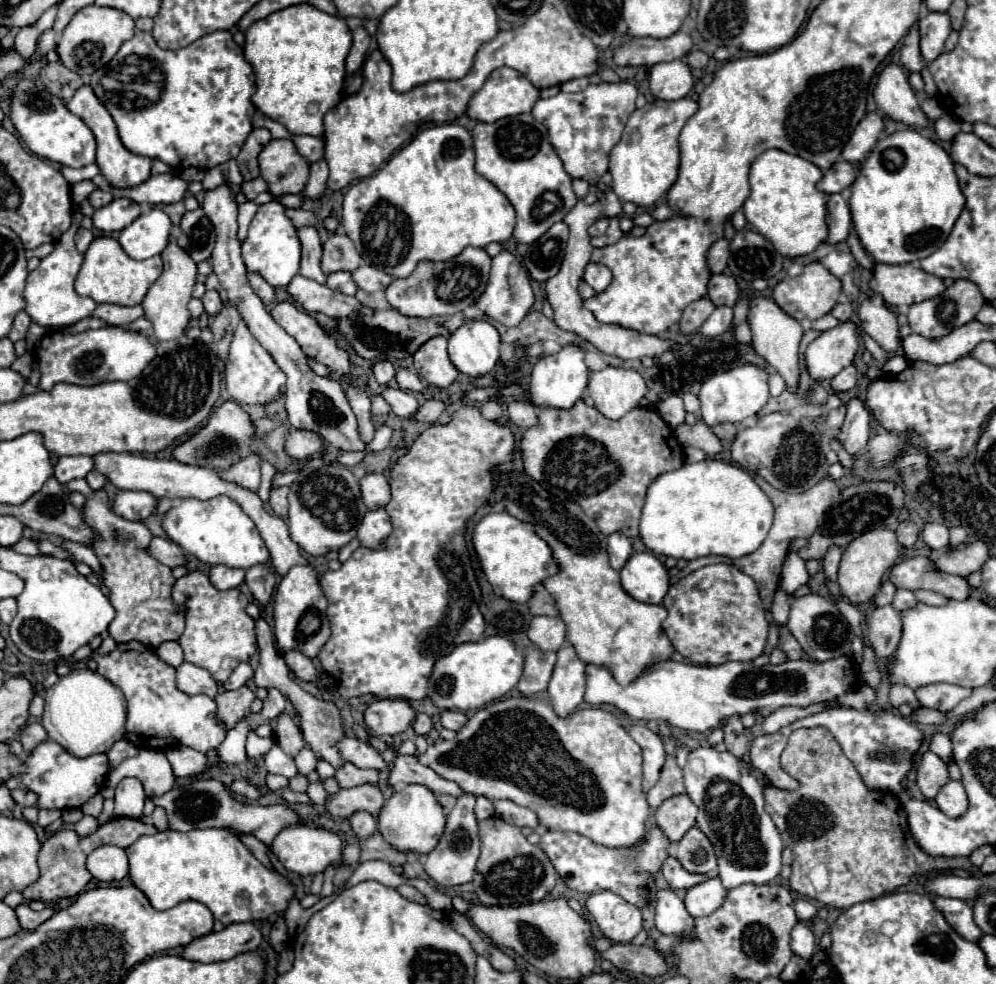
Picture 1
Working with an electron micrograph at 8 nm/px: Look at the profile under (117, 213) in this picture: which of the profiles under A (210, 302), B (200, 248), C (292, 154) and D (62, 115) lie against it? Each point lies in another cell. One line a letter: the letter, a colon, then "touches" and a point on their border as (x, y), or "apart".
A: apart
B: apart
C: apart
D: apart

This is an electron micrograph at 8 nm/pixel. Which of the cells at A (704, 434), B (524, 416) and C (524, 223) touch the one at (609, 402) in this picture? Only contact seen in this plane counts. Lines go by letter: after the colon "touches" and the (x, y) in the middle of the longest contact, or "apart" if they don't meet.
A: apart
B: apart
C: apart

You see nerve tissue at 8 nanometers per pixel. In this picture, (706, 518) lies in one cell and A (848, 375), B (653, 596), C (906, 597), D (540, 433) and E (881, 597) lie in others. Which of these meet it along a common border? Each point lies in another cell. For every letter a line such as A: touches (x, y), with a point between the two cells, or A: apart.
A: apart
B: touches (655, 554)
C: apart
D: touches (646, 492)
E: apart

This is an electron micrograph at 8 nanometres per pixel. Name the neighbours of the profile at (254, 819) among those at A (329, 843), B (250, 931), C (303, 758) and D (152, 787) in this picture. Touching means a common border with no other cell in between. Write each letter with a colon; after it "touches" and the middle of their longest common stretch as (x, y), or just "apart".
A: touches (281, 830)
B: apart
C: apart
D: touches (164, 792)

